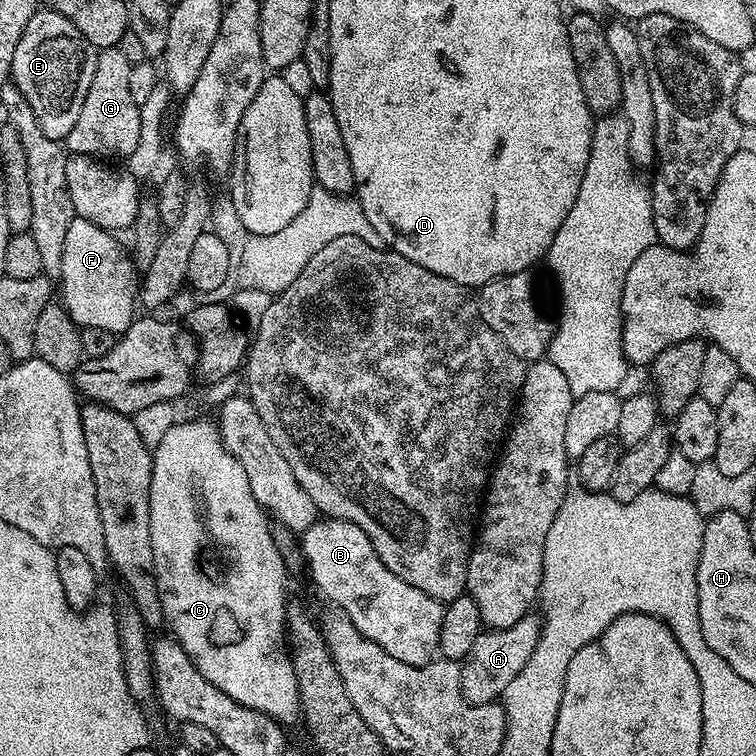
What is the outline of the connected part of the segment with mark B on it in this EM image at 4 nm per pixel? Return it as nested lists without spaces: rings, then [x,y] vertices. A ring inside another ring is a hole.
[[[331,518],[317,519],[314,526],[310,526],[302,533],[302,555],[306,572],[312,575],[317,590],[330,603],[337,604],[340,607],[337,609],[348,616],[356,629],[366,638],[370,638],[370,642],[378,642],[378,646],[382,646],[386,654],[394,654],[398,662],[406,662],[415,668],[432,663],[440,647],[444,604],[430,598],[430,594],[422,594],[422,590],[402,582],[398,574],[389,570],[382,562],[382,558],[378,558],[366,530],[354,526],[354,522]]]

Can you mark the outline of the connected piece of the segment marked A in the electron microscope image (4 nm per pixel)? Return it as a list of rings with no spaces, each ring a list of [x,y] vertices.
[[[529,614],[514,622],[514,626],[481,631],[460,664],[462,694],[471,704],[491,704],[503,697],[506,686],[510,686],[510,682],[522,674],[522,666],[530,662],[530,654],[534,654],[534,646],[538,646],[541,623],[539,615]]]

